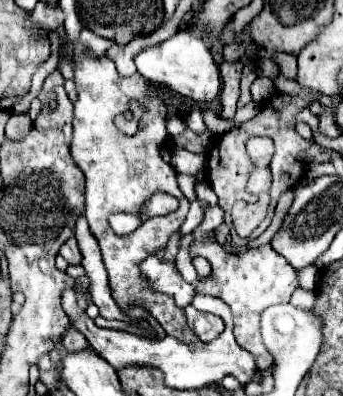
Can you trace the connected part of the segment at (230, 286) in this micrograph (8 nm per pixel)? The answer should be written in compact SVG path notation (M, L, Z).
M207 205L203 221L195 229L195 241L191 245L191 255L201 255L201 257L209 259L209 263L213 267L213 281L197 283L197 291L203 295L219 297L230 307L233 311L233 321L235 321L237 343L241 347L245 347L247 351L251 351L251 355L255 355L255 359L257 359L257 367L261 371L265 371L273 365L273 355L263 345L261 331L259 331L259 317L267 307L271 307L275 303L289 303L293 291L299 287L297 271L289 263L285 263L285 259L281 255L271 251L271 245L263 245L263 247L257 247L251 251L239 253L239 257L237 257L237 255L229 255L217 241L207 239L207 235L217 225L223 223L223 215L225 213L219 205Z

